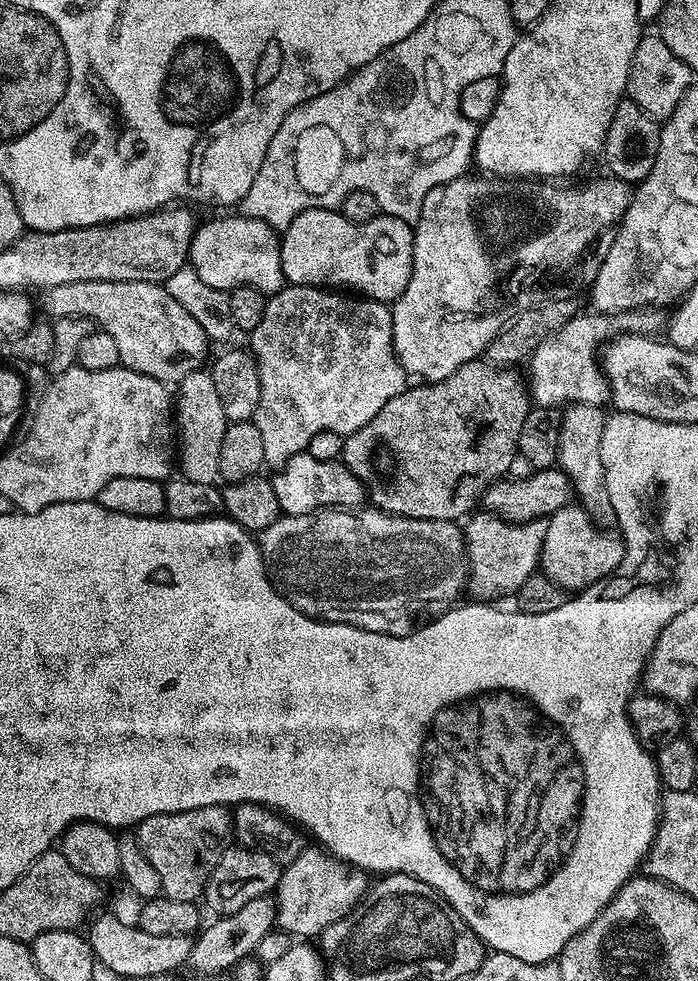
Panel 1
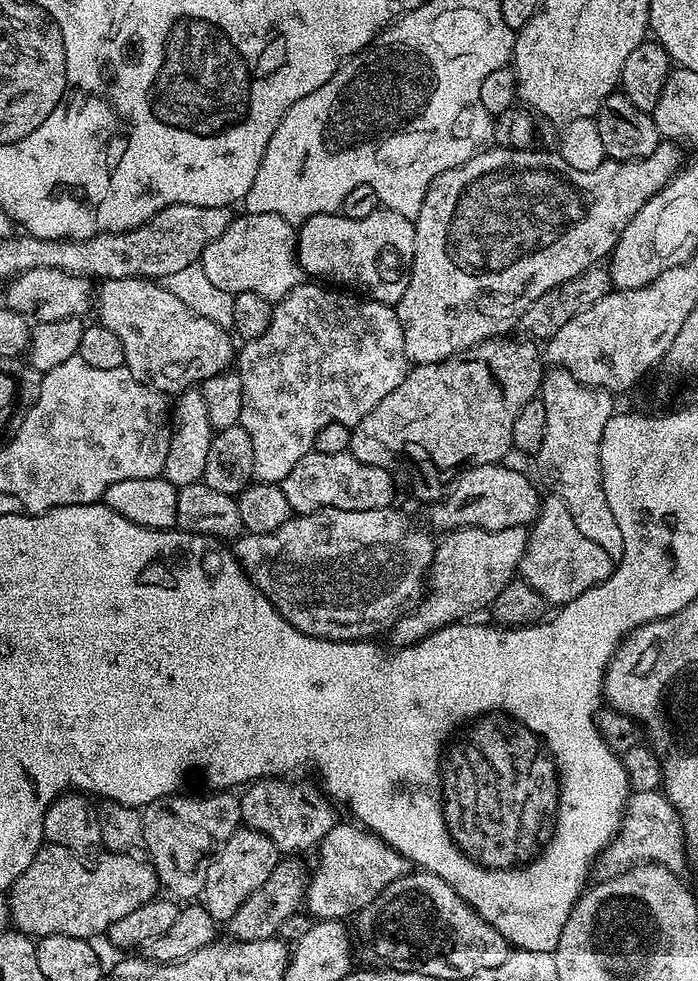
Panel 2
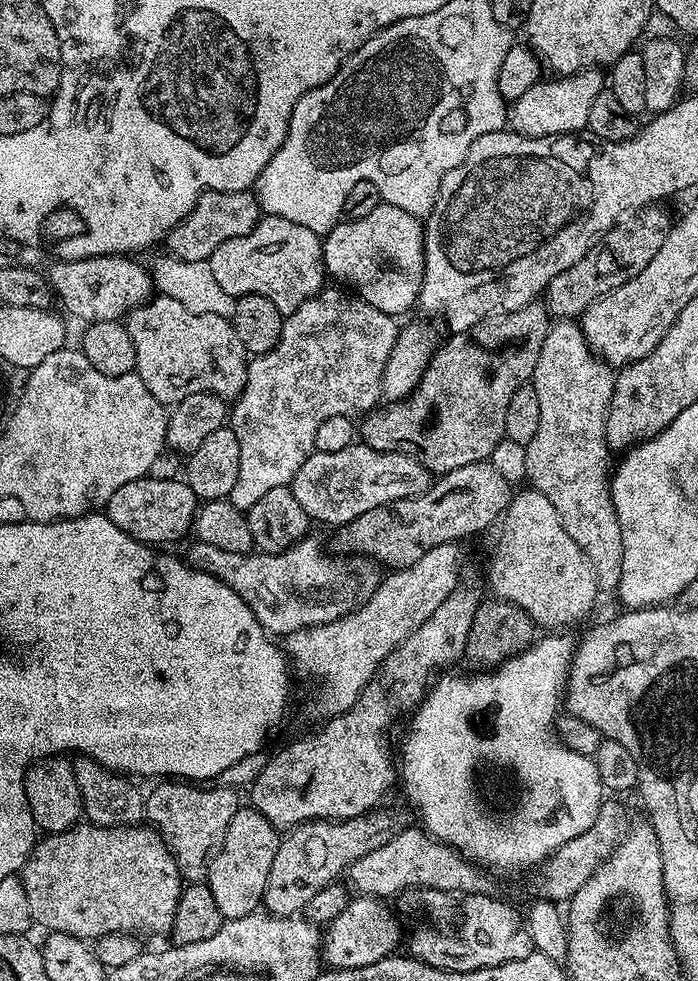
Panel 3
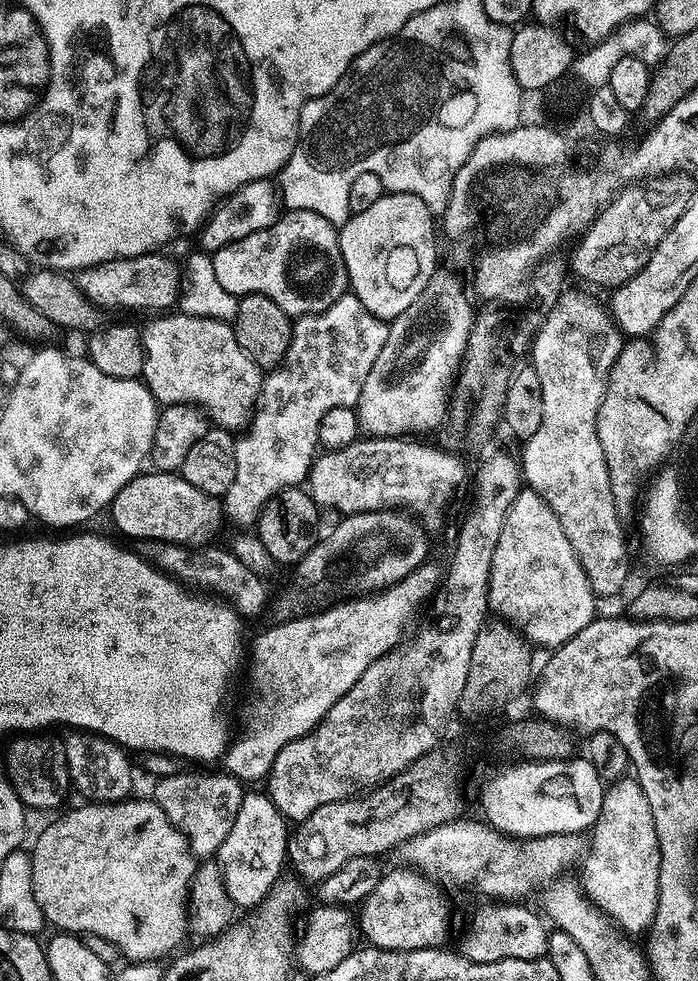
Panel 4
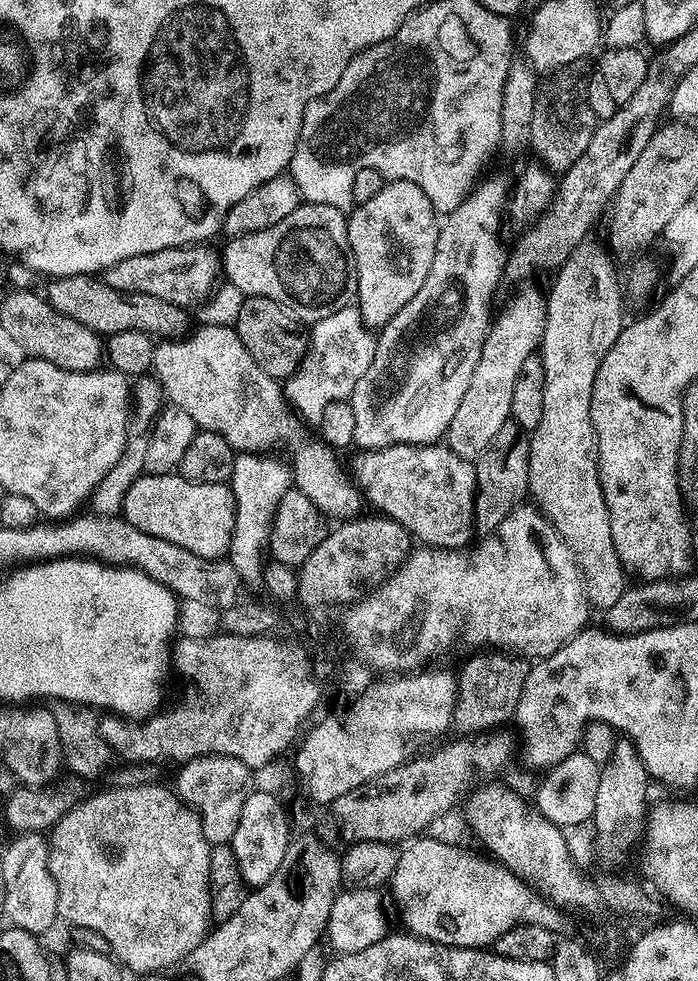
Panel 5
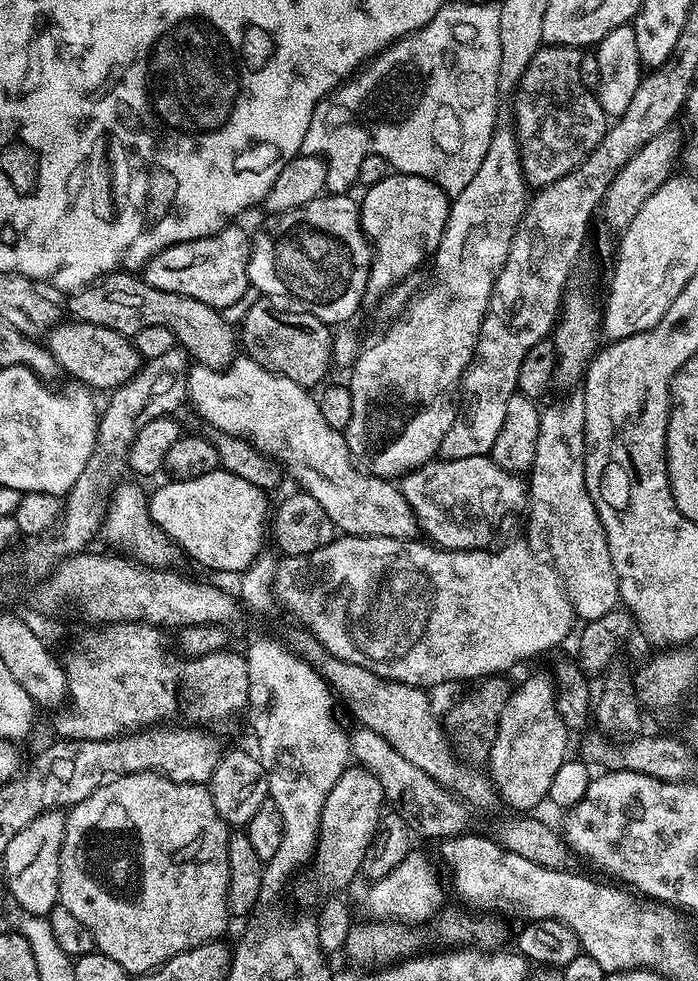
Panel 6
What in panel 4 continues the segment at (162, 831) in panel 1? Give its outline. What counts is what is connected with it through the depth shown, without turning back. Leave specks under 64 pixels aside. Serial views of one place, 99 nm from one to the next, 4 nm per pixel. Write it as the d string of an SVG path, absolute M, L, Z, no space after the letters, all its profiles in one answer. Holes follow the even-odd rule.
M227 771L179 772L155 781L155 802L166 818L170 818L172 825L187 837L193 856L215 857L222 842L226 842L226 834L230 834L230 826L234 826L234 818L238 818L238 806L242 806L245 785Z

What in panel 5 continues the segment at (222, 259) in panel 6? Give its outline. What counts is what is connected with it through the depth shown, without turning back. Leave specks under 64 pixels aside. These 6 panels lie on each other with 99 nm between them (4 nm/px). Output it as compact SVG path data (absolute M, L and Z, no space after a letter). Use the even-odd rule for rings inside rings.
M185 246L138 254L107 269L106 279L114 290L154 294L154 298L162 298L162 302L174 302L174 306L188 310L191 304L200 306L213 295L218 284L216 275L219 277L222 272L222 260L217 249L215 252L208 247L212 246Z

